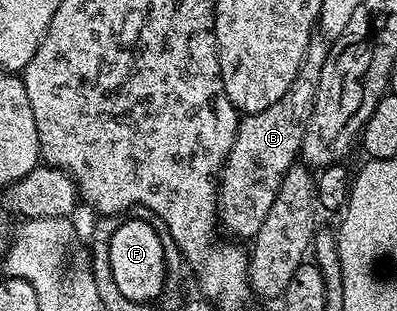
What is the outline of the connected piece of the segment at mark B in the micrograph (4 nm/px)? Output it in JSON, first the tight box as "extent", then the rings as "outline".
{"extent":[218,35,330,239],"outline":[[[315,35],[310,38],[304,59],[300,63],[300,71],[296,71],[296,79],[292,79],[292,87],[272,103],[272,107],[264,107],[259,113],[245,114],[238,122],[236,139],[232,151],[226,156],[220,174],[220,192],[218,194],[218,219],[221,228],[226,228],[231,238],[252,239],[256,231],[260,231],[260,223],[268,215],[276,195],[280,191],[280,183],[286,172],[299,160],[302,151],[302,140],[308,127],[308,119],[312,115],[312,107],[316,99],[316,87],[320,87],[320,71],[324,71],[324,59],[328,59],[330,45],[327,38]]]}

